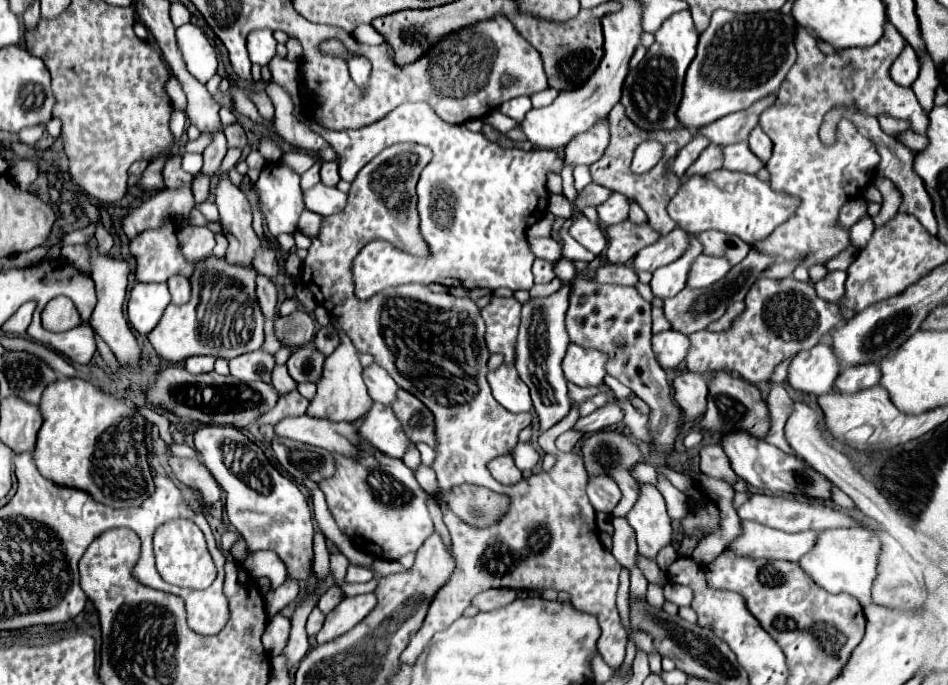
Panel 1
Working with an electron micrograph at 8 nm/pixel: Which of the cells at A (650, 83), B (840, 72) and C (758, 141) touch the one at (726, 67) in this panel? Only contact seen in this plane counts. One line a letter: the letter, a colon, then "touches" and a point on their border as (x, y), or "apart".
A: touches (683, 84)
B: touches (794, 61)
C: apart

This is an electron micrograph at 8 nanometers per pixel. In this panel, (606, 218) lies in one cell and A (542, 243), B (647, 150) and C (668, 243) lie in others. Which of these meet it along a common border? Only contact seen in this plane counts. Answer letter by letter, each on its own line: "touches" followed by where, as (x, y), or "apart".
A: apart
B: apart
C: apart

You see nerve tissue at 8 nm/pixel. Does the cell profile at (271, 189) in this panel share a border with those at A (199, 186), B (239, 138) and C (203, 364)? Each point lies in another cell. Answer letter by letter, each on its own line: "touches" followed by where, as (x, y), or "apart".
A: apart
B: apart
C: apart

